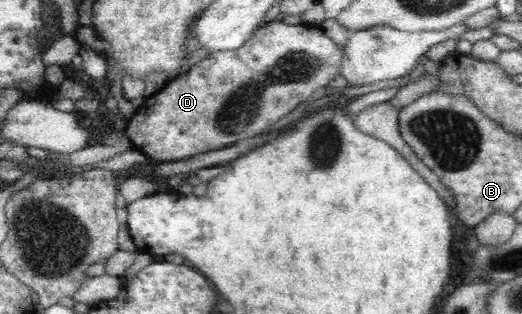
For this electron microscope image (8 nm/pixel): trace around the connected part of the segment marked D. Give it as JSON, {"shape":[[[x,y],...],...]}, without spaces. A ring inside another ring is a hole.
{"shape":[[[279,18],[271,20],[259,29],[256,29],[253,35],[237,49],[224,50],[219,53],[211,54],[209,58],[203,59],[193,65],[193,69],[190,69],[185,77],[181,77],[181,79],[169,83],[161,93],[149,97],[149,99],[143,103],[143,107],[141,107],[139,111],[136,111],[129,120],[129,124],[126,125],[124,129],[125,136],[133,148],[137,149],[151,161],[157,163],[180,162],[195,155],[201,155],[201,153],[209,153],[211,151],[231,147],[235,145],[235,143],[239,143],[239,141],[251,139],[264,134],[266,129],[271,128],[274,124],[280,121],[280,119],[299,108],[303,102],[311,99],[311,95],[313,95],[315,91],[319,88],[326,87],[330,81],[333,81],[339,75],[343,58],[344,47],[335,44],[333,40],[327,36],[323,27],[306,25],[305,23],[291,26],[281,22]]]}

